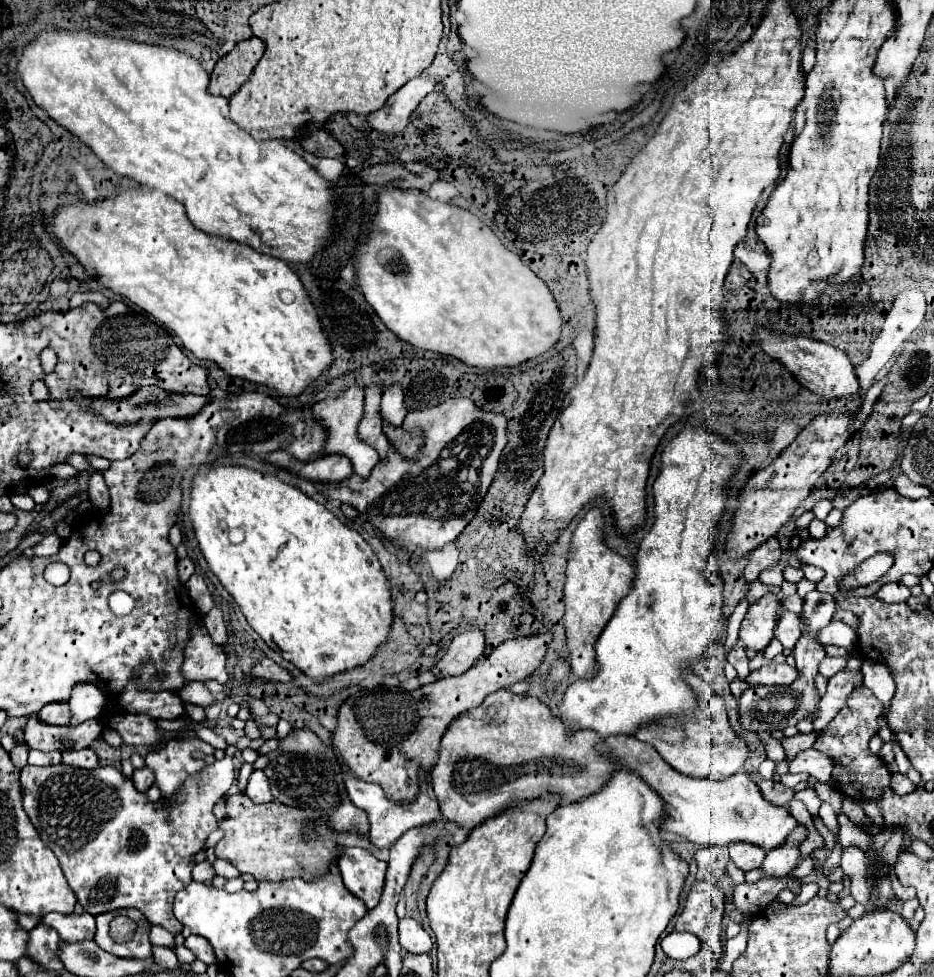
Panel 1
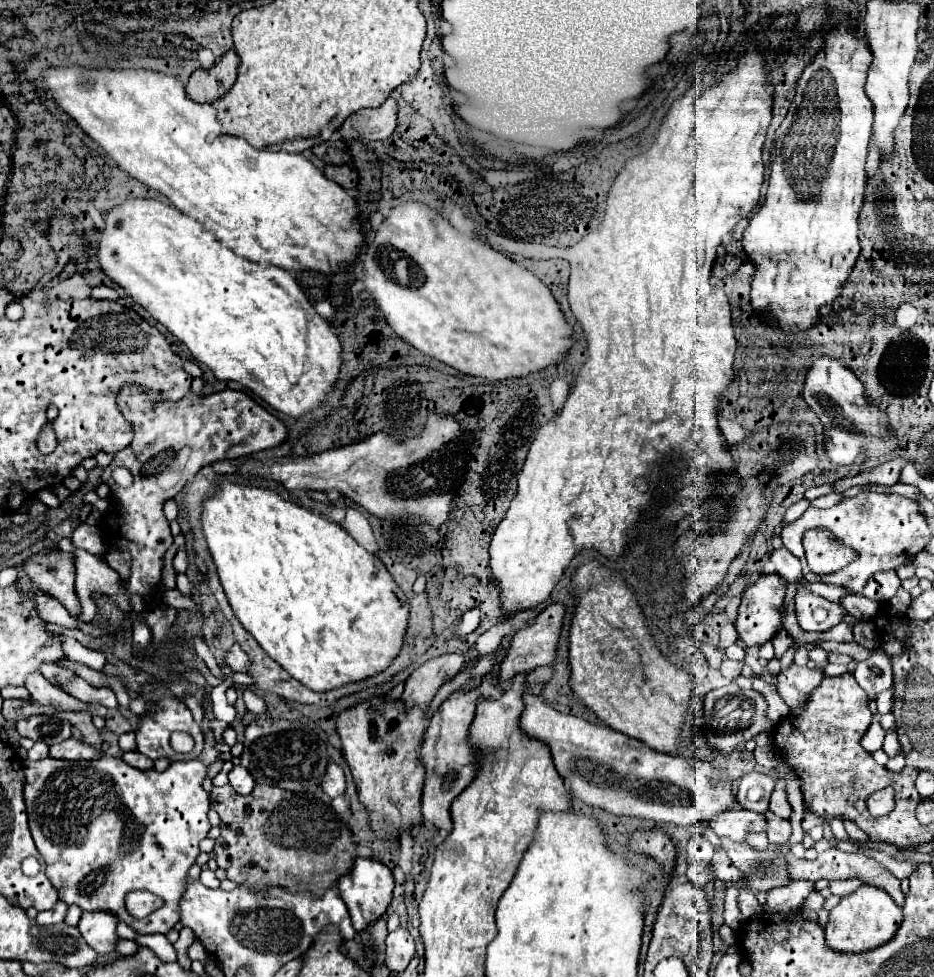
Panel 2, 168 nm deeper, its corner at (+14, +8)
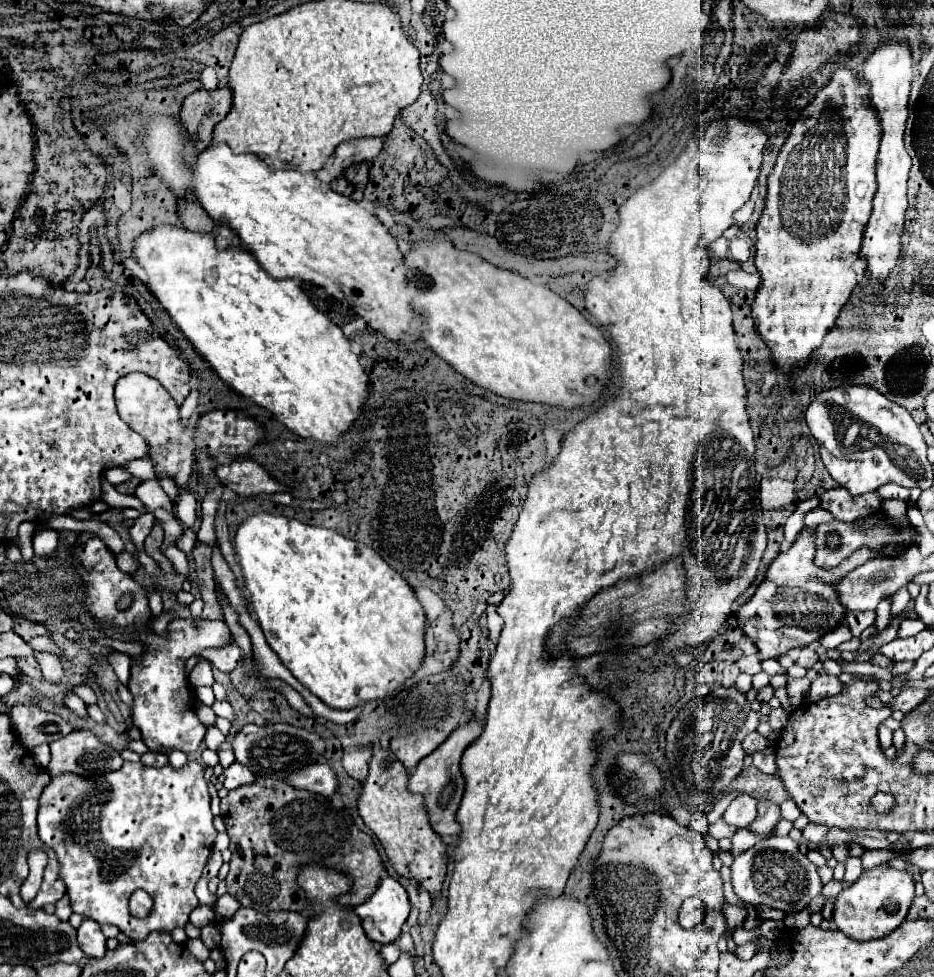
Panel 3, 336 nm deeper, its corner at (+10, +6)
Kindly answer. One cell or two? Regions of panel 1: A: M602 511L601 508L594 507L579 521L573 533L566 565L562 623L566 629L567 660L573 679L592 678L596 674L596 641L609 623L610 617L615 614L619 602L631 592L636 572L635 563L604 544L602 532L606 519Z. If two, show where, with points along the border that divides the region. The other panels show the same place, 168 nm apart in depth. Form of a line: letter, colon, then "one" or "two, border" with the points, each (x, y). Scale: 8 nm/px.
A: one

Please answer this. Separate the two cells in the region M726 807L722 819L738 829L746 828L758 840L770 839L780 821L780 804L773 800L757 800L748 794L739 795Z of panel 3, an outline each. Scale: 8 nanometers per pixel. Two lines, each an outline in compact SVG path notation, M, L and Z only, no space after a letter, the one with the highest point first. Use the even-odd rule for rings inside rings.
M739 795L730 804L722 815L723 821L728 825L734 825L738 829L746 828L757 817L758 800L752 795Z
M758 800L757 807L757 817L746 829L755 834L758 840L770 839L775 831L775 825L782 818L780 804L773 800Z

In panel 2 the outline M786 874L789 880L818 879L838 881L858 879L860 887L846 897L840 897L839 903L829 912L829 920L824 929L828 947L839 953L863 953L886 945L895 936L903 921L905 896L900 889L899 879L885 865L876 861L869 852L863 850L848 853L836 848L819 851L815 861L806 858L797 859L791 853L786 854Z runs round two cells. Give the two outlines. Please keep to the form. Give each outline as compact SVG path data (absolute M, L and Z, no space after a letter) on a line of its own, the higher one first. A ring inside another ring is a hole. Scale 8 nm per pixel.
M829 848L828 850L819 851L817 859L815 861L807 861L806 858L797 859L791 853L786 854L786 874L789 880L806 880L815 882L818 879L828 879L828 881L838 881L847 879L858 879L860 884L868 885L876 889L882 889L888 893L895 904L904 905L905 896L900 889L899 879L891 873L885 865L876 861L869 852L863 850L855 851L854 853L848 853L839 851L836 848Z
M860 884L857 891L846 897L840 897L839 903L829 912L829 920L824 929L824 937L828 947L839 953L863 953L886 945L895 936L903 921L904 912L893 898L882 891L868 885Z

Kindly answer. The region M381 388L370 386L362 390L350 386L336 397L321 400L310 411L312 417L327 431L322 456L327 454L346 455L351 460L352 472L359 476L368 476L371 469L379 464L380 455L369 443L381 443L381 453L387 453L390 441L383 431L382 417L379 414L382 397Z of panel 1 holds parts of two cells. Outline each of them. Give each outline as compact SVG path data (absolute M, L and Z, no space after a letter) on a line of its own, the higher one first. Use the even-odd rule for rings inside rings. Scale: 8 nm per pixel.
M350 386L336 397L321 400L310 411L312 417L327 431L327 439L323 445L322 456L327 454L346 455L351 460L352 472L359 476L368 476L371 469L379 464L380 455L371 445L361 441L357 436L357 428L364 415L364 390Z
M376 386L364 389L364 415L359 422L357 436L367 444L381 443L381 453L387 453L390 441L383 431L383 420L379 414L382 392Z

